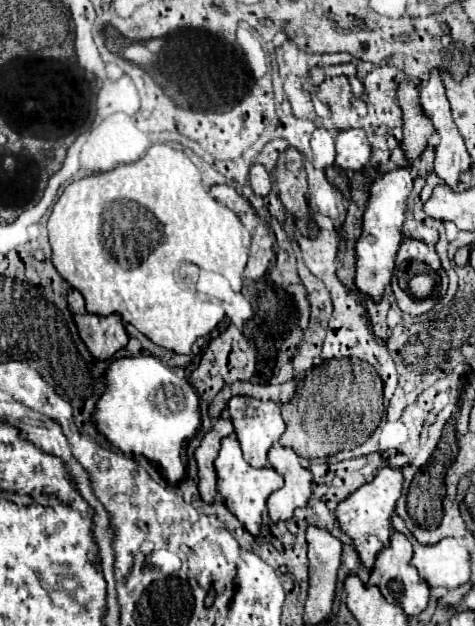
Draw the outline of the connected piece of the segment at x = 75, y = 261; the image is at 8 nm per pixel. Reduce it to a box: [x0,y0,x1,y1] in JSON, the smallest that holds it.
[48,144,250,354]

